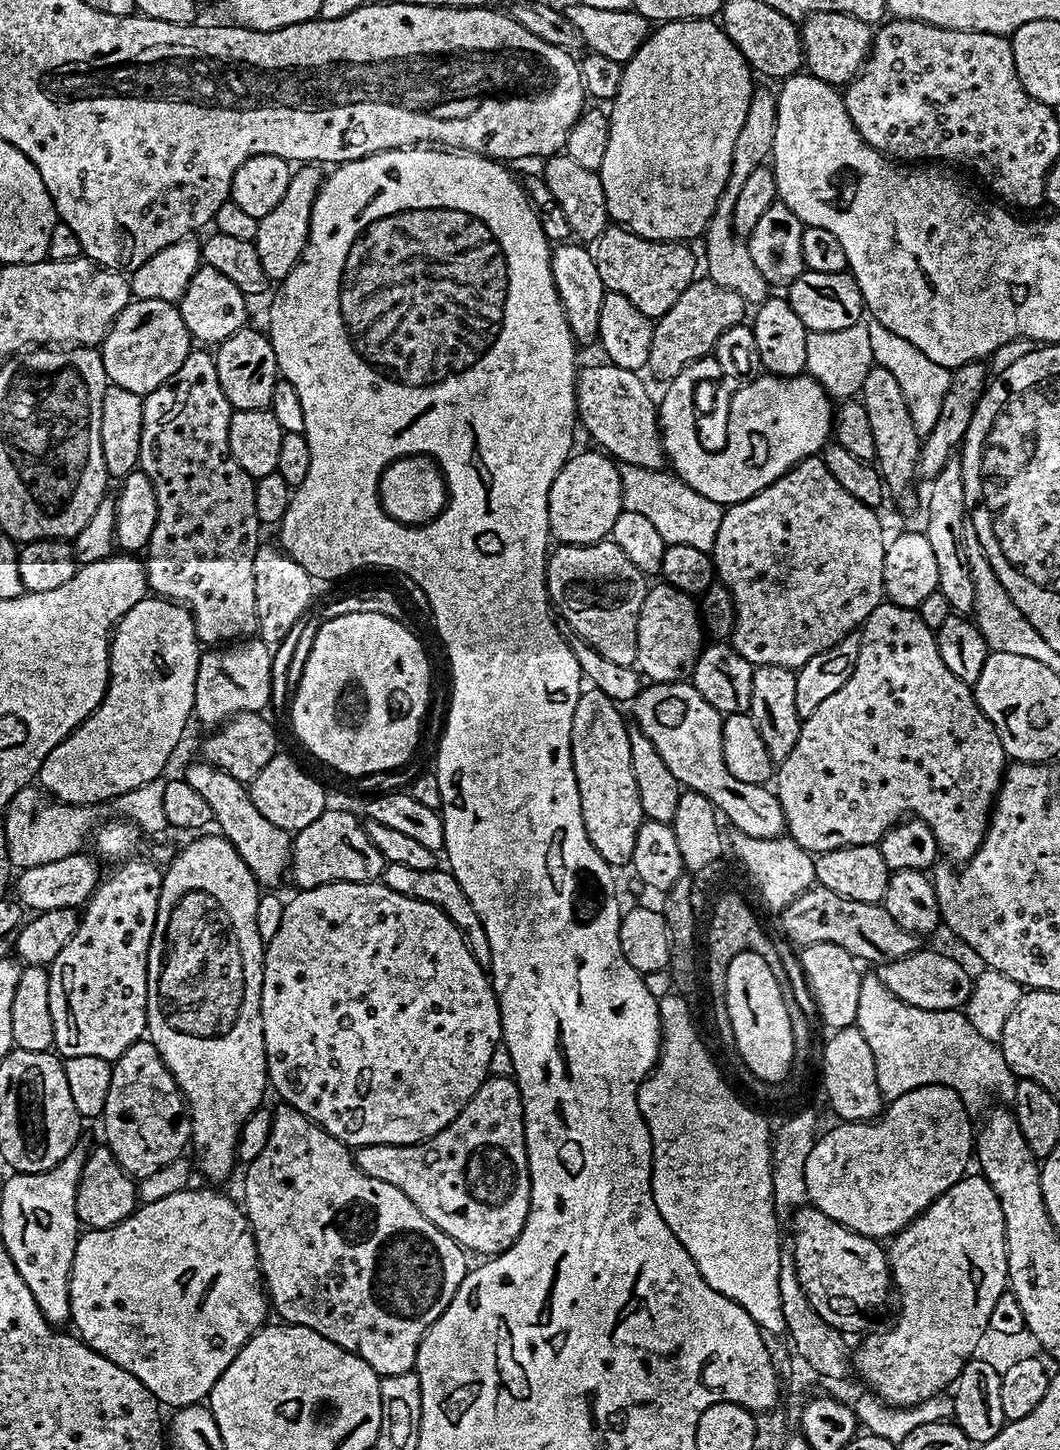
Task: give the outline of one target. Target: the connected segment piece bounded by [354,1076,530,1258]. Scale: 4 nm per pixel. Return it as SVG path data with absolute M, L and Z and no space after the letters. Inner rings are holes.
M489 1076L484 1083L478 1086L478 1090L470 1098L470 1102L466 1102L463 1110L430 1139L417 1144L371 1144L355 1149L354 1155L357 1168L370 1174L370 1178L378 1178L382 1182L390 1182L390 1186L398 1186L398 1190L402 1190L402 1194L406 1194L406 1198L410 1198L410 1202L414 1202L414 1206L418 1206L418 1210L422 1210L422 1214L426 1214L426 1218L430 1218L430 1222L434 1222L434 1226L438 1226L438 1230L450 1234L450 1238L454 1238L454 1242L458 1242L461 1248L469 1253L481 1252L481 1257L484 1258L497 1256L499 1252L505 1252L515 1242L518 1234L522 1234L522 1226L526 1226L526 1218L530 1210L530 1170L528 1169L528 1151L524 1137L522 1094L512 1076Z

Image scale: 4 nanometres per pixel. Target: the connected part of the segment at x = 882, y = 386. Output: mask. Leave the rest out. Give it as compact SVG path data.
M874 366L866 376L862 391L862 403L866 415L870 418L871 433L874 434L876 447L875 463L880 475L884 478L884 486L889 497L892 496L904 508L912 508L916 504L916 492L912 483L918 479L917 464L922 437L914 430L914 421L910 419L910 410L906 407L906 398L902 398L902 389L890 370Z

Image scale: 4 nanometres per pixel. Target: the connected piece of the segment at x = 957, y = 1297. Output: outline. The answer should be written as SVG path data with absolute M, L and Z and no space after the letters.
M965 1174L958 1183L950 1186L950 1190L943 1192L927 1210L917 1214L902 1231L891 1237L886 1251L888 1268L892 1272L895 1291L900 1291L900 1317L889 1328L884 1328L881 1332L869 1331L861 1339L865 1340L857 1346L856 1353L854 1351L851 1353L850 1360L854 1365L854 1372L857 1372L868 1383L865 1385L886 1404L892 1405L894 1408L910 1408L918 1403L926 1402L932 1396L941 1395L949 1386L955 1385L956 1380L960 1377L960 1371L968 1365L969 1360L977 1355L976 1347L979 1346L980 1339L988 1332L990 1310L994 1310L994 1302L998 1302L998 1298L1009 1287L1008 1247L1004 1241L1004 1215L1002 1214L1002 1206L998 1202L998 1194L994 1194L990 1182L986 1182L983 1176Z

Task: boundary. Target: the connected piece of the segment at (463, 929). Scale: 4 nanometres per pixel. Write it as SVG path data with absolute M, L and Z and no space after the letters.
M385 863L382 882L390 890L398 890L398 894L406 894L410 898L418 898L422 902L430 902L458 926L458 930L464 935L466 946L470 954L481 964L484 969L491 969L492 955L490 954L490 938L486 938L486 926L482 926L482 918L478 918L478 910L474 910L474 902L466 898L466 890L454 878L451 870L444 866L437 866L430 870L414 870L411 866L398 866Z

